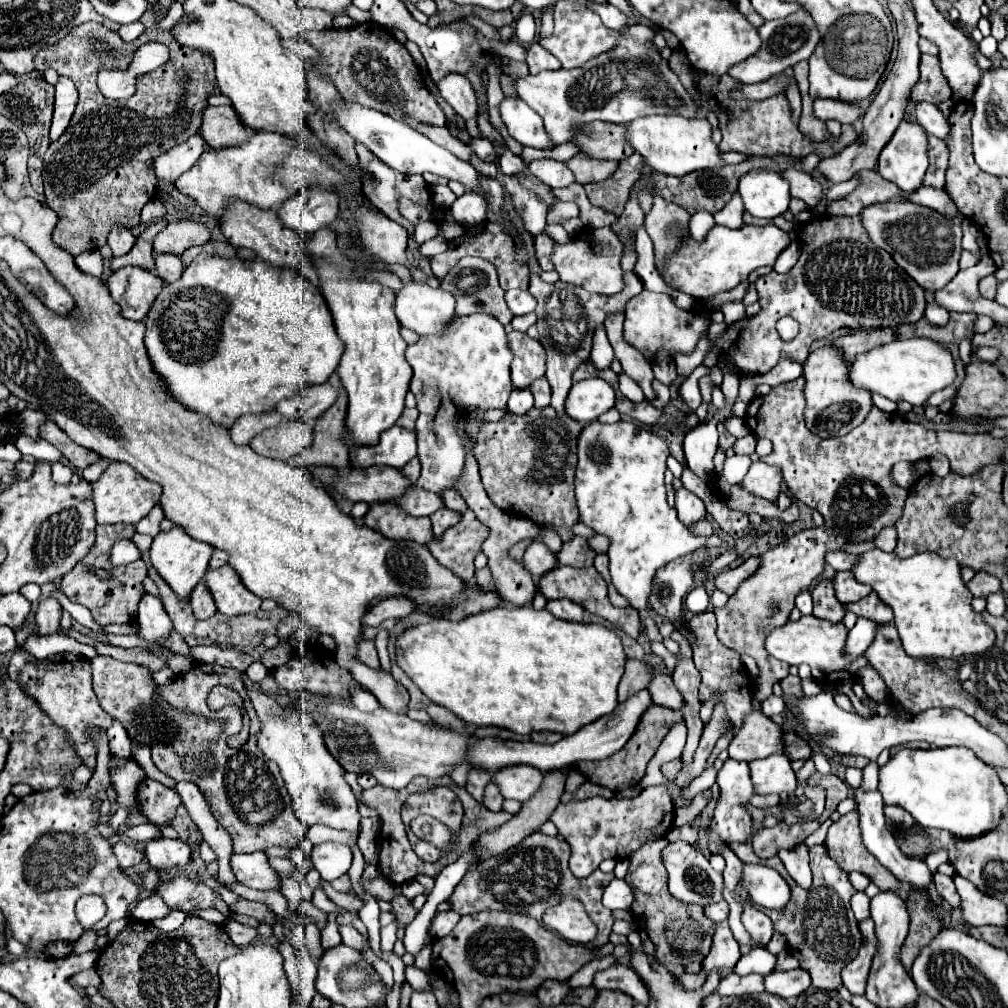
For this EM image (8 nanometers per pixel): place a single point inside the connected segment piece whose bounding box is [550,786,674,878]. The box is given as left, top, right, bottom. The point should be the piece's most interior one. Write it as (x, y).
(596, 829)

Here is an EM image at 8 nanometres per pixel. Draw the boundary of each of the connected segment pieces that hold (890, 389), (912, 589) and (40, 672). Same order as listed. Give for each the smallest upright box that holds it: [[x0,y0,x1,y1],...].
[[848,338,956,406],[854,548,994,658],[8,650,112,768]]

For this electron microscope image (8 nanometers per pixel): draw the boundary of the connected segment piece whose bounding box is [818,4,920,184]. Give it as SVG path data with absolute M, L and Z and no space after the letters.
M888 4L890 6L890 12L896 20L896 26L898 26L898 58L892 66L892 72L890 76L884 80L880 92L876 94L876 98L872 100L870 108L866 110L864 118L862 118L862 134L860 138L850 144L848 148L844 148L840 154L834 154L830 158L824 158L820 164L818 164L818 170L832 182L832 184L838 184L838 182L844 182L844 180L850 180L858 170L862 168L870 168L874 170L876 164L878 164L878 154L882 152L882 148L888 144L888 140L892 138L894 130L898 128L900 120L904 118L904 108L906 108L906 102L910 98L910 90L914 88L914 84L918 82L920 78L920 72L918 72L918 64L920 64L920 48L918 48L918 24L914 24L914 14L912 14L912 8L908 6L906 10L902 10L900 6L896 4Z

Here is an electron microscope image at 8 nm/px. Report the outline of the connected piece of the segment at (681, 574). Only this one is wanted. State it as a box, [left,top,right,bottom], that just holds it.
[650,546,710,632]

